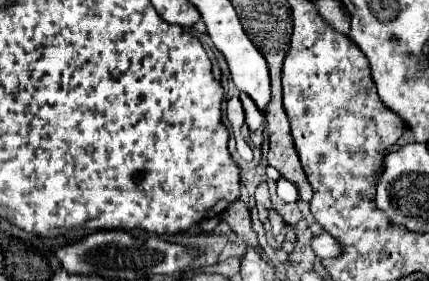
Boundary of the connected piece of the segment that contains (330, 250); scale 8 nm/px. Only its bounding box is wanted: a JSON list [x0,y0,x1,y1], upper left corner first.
[312,231,342,259]

